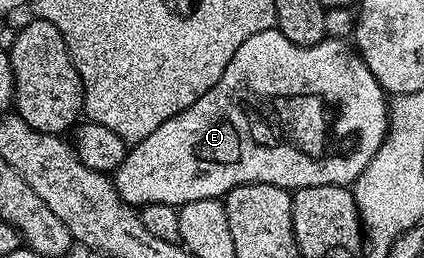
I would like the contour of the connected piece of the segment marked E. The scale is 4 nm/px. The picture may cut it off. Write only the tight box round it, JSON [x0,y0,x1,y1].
[113,29,389,208]

